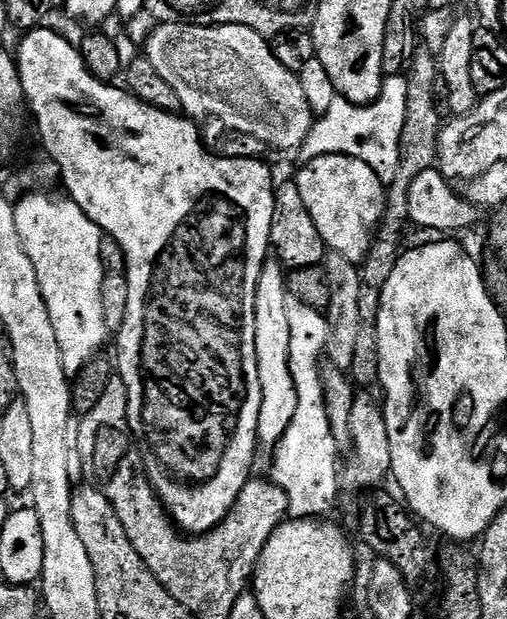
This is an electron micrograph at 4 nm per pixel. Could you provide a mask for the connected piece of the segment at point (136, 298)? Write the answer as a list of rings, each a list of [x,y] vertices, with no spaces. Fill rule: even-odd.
[[[39,27],[31,29],[23,36],[16,52],[18,78],[22,84],[22,94],[26,96],[29,112],[38,120],[38,133],[43,145],[50,151],[49,160],[58,164],[61,184],[66,184],[65,192],[69,200],[75,201],[101,227],[103,234],[110,237],[122,248],[126,256],[124,276],[128,279],[128,315],[124,315],[124,327],[117,330],[118,357],[116,356],[116,373],[121,377],[128,391],[128,419],[130,431],[146,444],[148,452],[154,456],[162,473],[151,472],[150,484],[155,493],[166,506],[171,521],[183,534],[201,535],[209,533],[228,515],[236,503],[240,491],[251,476],[250,468],[254,465],[254,452],[260,449],[258,424],[260,423],[260,379],[258,378],[258,360],[256,359],[256,283],[260,279],[262,265],[271,252],[270,232],[274,214],[274,190],[276,180],[265,165],[265,160],[254,155],[231,157],[215,155],[207,149],[198,126],[185,115],[179,115],[166,107],[149,105],[135,97],[133,93],[114,83],[97,81],[86,70],[79,46],[66,37],[61,37],[54,29]]]

